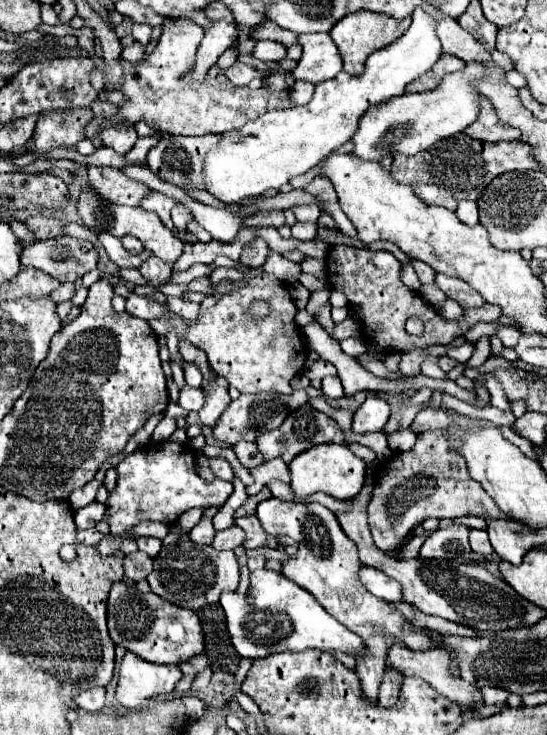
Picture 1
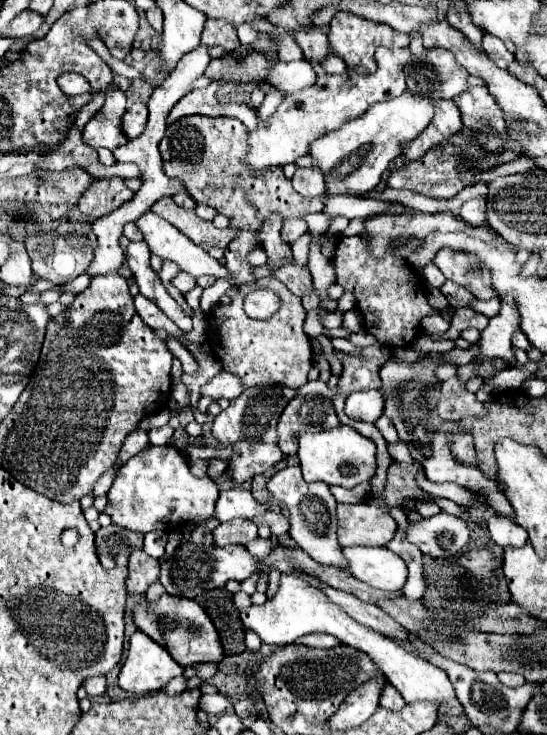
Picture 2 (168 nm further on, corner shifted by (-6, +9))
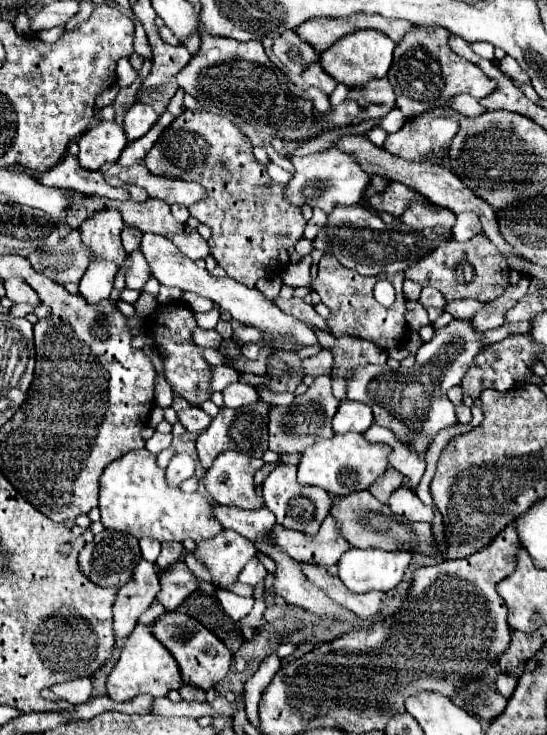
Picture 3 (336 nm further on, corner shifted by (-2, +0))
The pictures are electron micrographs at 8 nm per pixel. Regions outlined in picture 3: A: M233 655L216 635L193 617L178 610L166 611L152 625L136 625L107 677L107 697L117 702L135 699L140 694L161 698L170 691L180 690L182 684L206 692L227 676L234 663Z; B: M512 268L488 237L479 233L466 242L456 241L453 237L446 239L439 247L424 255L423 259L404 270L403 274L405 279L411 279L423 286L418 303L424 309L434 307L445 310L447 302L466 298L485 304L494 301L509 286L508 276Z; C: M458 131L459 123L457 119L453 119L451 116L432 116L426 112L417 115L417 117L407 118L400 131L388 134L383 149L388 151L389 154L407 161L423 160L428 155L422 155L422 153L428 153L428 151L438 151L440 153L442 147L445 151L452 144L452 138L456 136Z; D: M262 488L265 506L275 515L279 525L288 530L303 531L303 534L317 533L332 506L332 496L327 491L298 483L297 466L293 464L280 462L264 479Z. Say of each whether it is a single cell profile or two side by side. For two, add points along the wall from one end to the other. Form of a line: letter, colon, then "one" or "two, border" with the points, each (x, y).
A: two, border (151, 625), (150, 629), (153, 635), (163, 644), (177, 663), (183, 683)
B: two, border (423, 286), (433, 286), (446, 302)
C: one
D: one

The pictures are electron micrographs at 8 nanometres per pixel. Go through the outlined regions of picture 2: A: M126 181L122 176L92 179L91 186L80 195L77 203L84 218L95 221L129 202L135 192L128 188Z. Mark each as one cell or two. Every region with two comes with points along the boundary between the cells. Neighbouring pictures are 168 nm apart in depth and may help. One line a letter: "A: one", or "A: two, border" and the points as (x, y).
A: one

